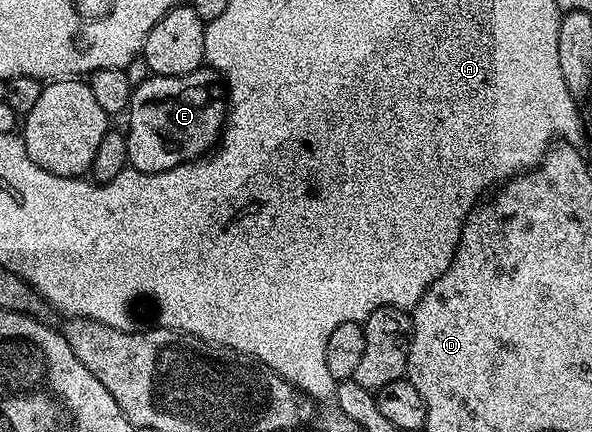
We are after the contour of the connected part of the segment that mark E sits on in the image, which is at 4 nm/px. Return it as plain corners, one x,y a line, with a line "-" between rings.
210,66
180,76
151,75
131,94
125,127
128,165
138,172
164,172
208,155
223,134
228,107
225,85

